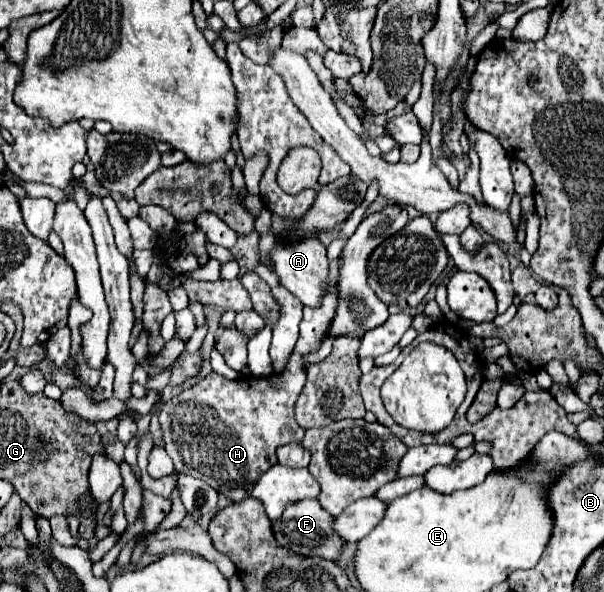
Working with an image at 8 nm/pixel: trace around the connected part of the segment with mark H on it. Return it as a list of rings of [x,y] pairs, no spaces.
[[[340,257],[329,264],[329,276],[326,283],[326,291],[322,295],[322,301],[318,307],[304,307],[304,319],[300,323],[300,339],[294,347],[294,353],[282,373],[274,373],[270,377],[240,377],[234,381],[228,381],[226,377],[212,373],[204,377],[200,383],[196,383],[190,389],[184,389],[180,395],[164,401],[158,411],[158,421],[162,427],[162,439],[164,449],[174,461],[174,469],[198,479],[210,479],[210,485],[230,499],[230,501],[242,501],[250,495],[250,485],[266,471],[270,465],[276,463],[276,449],[284,443],[300,443],[304,437],[304,429],[294,419],[294,403],[298,395],[304,389],[306,373],[300,367],[302,357],[314,349],[318,349],[326,335],[326,325],[330,325],[330,317],[334,317],[334,305],[338,303],[335,286],[339,279]]]

